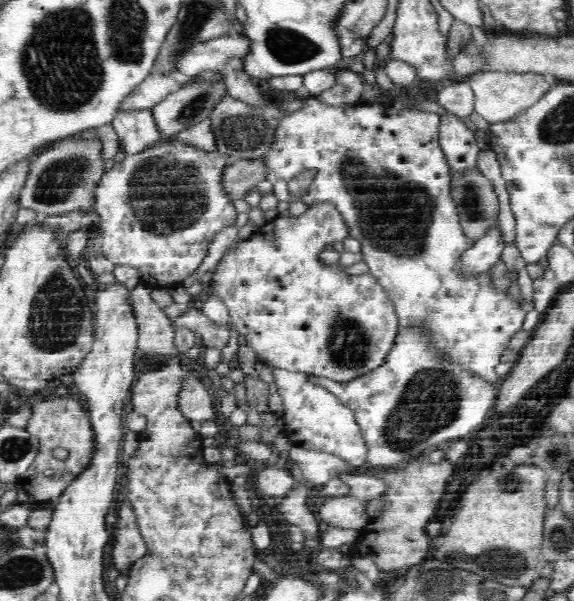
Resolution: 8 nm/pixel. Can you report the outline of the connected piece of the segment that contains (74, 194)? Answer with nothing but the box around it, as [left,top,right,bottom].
[21,134,105,217]

